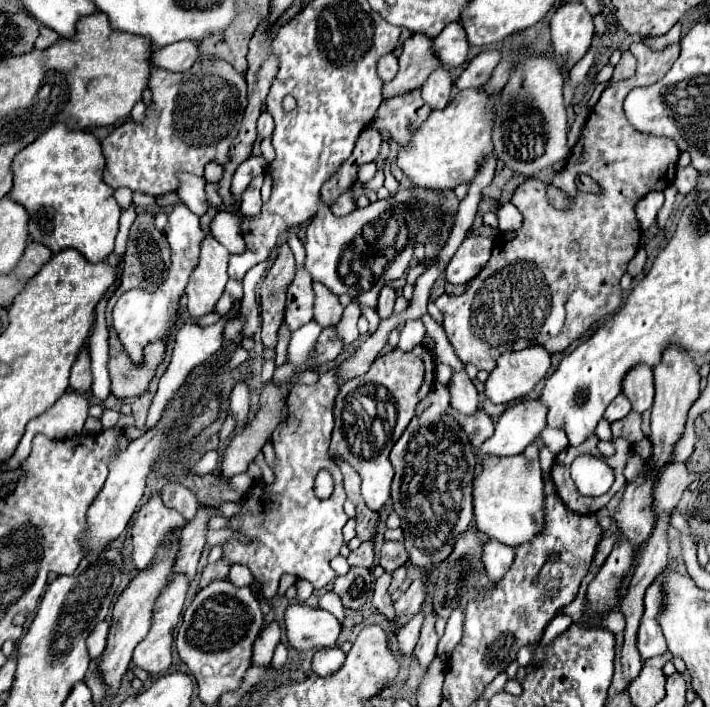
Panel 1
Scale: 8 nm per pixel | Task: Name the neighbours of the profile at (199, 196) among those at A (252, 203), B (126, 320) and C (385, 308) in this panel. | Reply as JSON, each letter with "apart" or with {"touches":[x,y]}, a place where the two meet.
{"A":"apart","B":{"touches":[190,209]},"C":"apart"}

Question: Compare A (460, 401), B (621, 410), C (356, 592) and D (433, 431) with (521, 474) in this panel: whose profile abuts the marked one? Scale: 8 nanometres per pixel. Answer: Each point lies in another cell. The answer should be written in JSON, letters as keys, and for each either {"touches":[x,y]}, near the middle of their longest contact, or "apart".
{"A":"apart","B":"apart","C":"apart","D":{"touches":[472,493]}}

